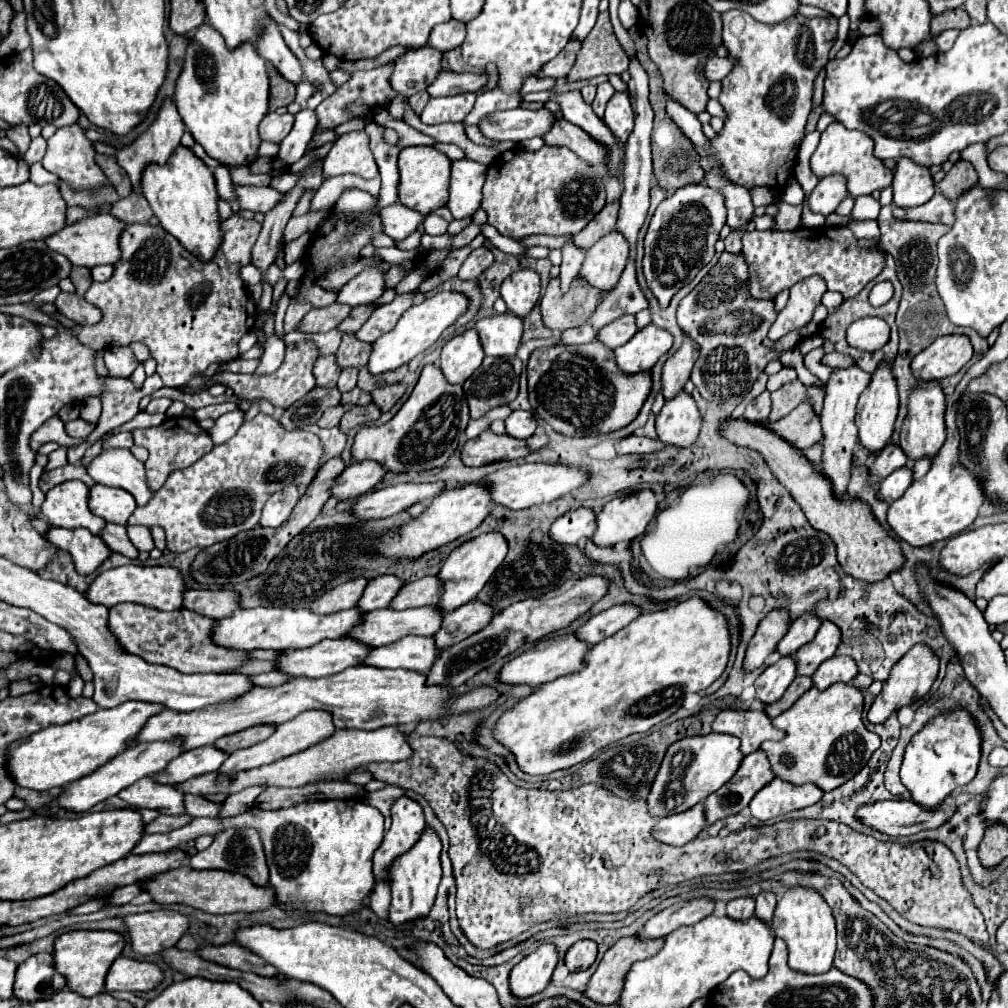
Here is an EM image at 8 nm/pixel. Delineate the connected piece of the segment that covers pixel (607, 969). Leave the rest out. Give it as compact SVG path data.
M640 936L620 938L600 960L584 994L606 1006L616 1004L620 1000L620 988L624 986L628 968L638 960L654 956L662 946L664 940L640 940Z

